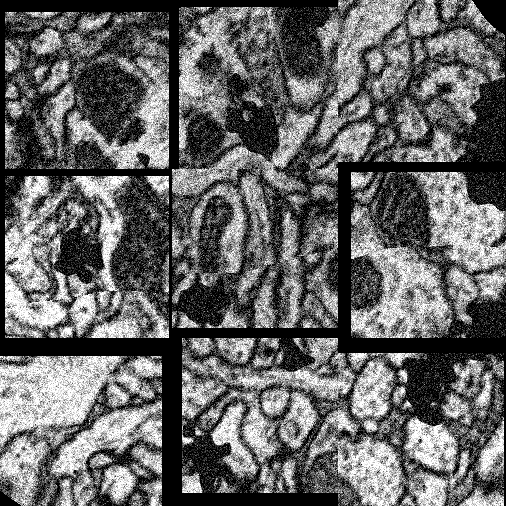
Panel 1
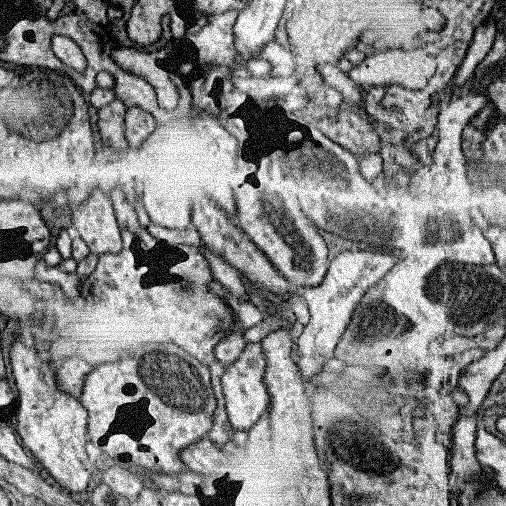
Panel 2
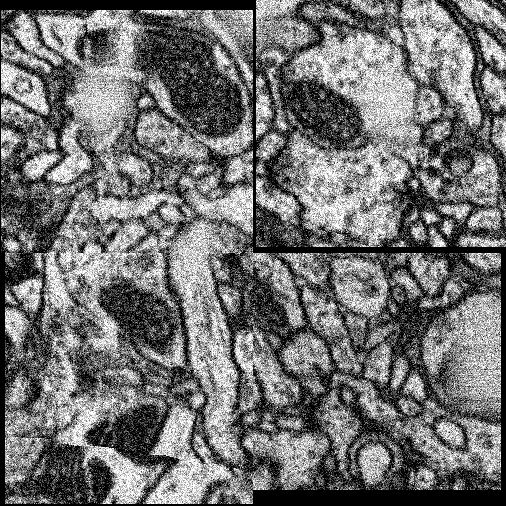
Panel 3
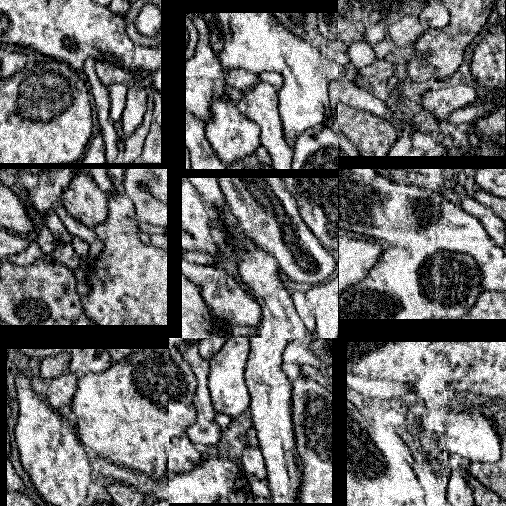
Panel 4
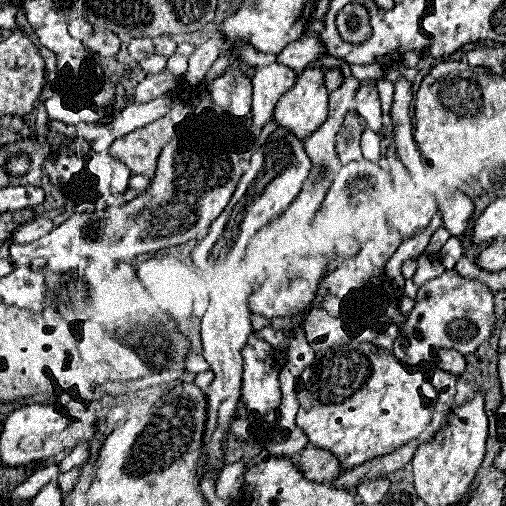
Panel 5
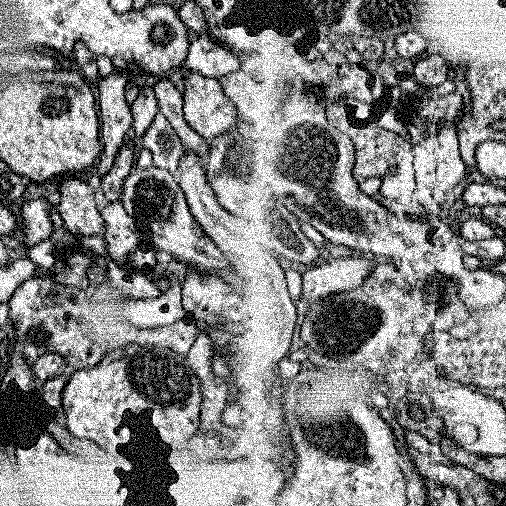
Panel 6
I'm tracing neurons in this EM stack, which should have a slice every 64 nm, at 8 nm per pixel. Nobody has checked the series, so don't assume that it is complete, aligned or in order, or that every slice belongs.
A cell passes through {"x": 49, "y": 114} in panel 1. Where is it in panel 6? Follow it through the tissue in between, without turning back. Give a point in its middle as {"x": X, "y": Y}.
{"x": 475, "y": 229}

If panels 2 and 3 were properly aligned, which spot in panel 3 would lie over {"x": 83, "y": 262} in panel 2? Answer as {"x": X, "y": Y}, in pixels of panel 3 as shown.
{"x": 419, "y": 223}

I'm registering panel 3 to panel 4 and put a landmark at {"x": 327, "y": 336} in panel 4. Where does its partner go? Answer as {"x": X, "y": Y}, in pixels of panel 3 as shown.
{"x": 178, "y": 430}

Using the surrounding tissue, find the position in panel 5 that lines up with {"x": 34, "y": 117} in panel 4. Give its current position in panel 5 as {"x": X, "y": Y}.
{"x": 472, "y": 120}

